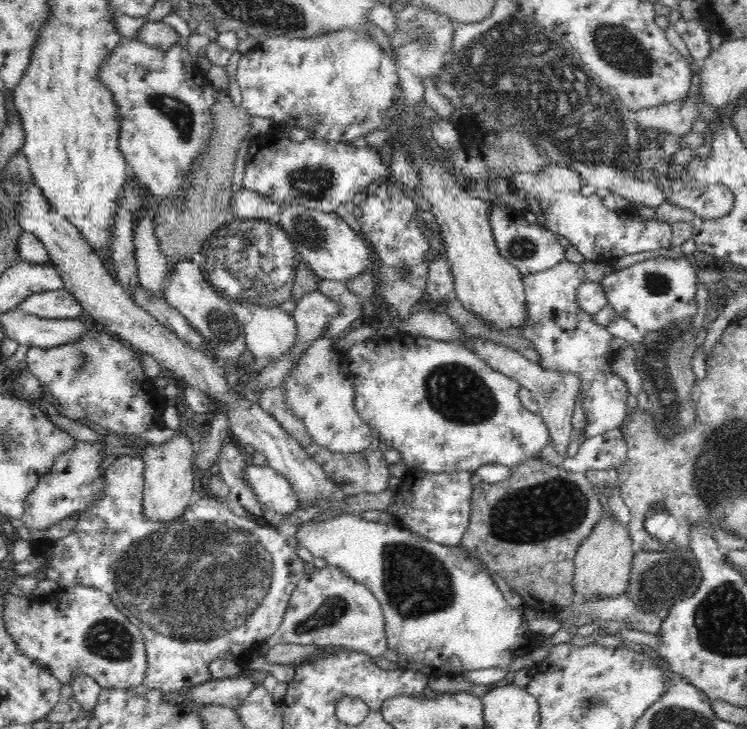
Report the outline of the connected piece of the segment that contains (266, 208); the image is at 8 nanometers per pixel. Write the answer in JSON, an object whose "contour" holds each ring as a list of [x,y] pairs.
{"contour":[[[242,187],[232,194],[232,213],[240,219],[269,220],[270,224],[279,224],[280,205],[267,197]]]}

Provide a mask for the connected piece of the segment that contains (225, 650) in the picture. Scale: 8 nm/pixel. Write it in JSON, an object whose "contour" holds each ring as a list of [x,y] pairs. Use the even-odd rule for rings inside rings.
{"contour":[[[132,456],[117,457],[106,469],[103,481],[105,483],[99,499],[92,506],[89,506],[82,516],[79,516],[78,524],[70,534],[59,538],[57,541],[30,542],[33,545],[34,553],[42,554],[49,560],[48,565],[44,567],[46,579],[54,580],[60,589],[78,585],[100,589],[109,595],[111,601],[128,617],[128,620],[131,620],[132,623],[139,627],[143,634],[148,656],[147,673],[143,680],[143,685],[146,688],[161,690],[163,694],[188,691],[192,687],[212,678],[208,670],[209,663],[218,659],[239,663],[242,668],[254,666],[259,654],[264,650],[265,640],[278,630],[279,624],[284,620],[284,612],[288,608],[292,592],[305,573],[305,562],[298,557],[296,548],[288,544],[287,537],[280,534],[277,528],[258,525],[247,517],[238,516],[229,510],[227,502],[211,495],[202,497],[191,506],[188,505],[188,508],[179,519],[168,520],[168,523],[147,520],[142,509],[145,465],[140,458],[132,458]]]}

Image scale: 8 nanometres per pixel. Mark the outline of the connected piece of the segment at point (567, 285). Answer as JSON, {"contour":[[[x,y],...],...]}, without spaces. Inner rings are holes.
{"contour":[[[568,259],[560,261],[548,270],[535,272],[530,275],[523,275],[523,285],[525,288],[525,297],[527,304],[527,323],[521,328],[521,334],[526,340],[530,340],[534,350],[539,354],[539,364],[554,372],[575,372],[580,375],[581,390],[585,395],[582,409],[586,416],[586,439],[604,434],[604,432],[620,429],[626,421],[627,407],[626,401],[629,391],[626,382],[610,372],[612,361],[618,354],[610,353],[610,344],[612,344],[612,333],[607,327],[597,324],[592,315],[586,314],[578,306],[578,297],[576,294],[578,288],[587,281],[586,272],[580,263],[572,263]]]}

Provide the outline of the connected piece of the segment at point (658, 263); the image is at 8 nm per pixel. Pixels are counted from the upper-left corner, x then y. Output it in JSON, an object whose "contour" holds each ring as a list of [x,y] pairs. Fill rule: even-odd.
{"contour":[[[656,257],[637,262],[629,267],[614,270],[600,282],[617,316],[626,318],[643,332],[658,332],[676,322],[694,318],[696,286],[699,279],[690,258],[670,259]]]}

